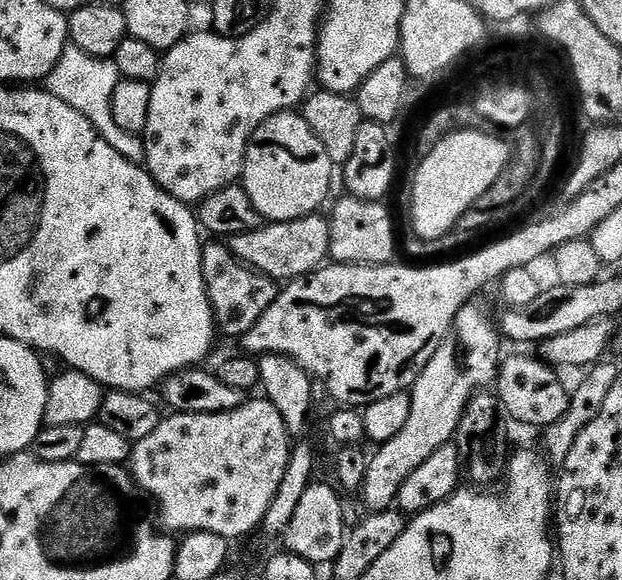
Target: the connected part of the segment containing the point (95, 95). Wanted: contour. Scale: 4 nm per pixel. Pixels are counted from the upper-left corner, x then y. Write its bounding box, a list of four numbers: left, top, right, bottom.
[44,44,146,165]

